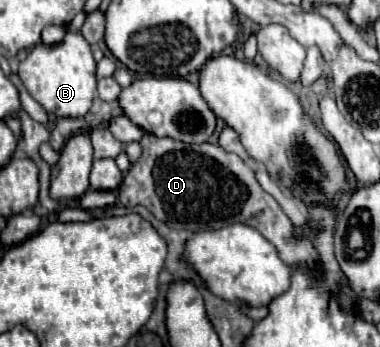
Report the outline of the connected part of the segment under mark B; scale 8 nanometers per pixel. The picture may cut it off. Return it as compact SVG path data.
M66 32L60 44L36 44L20 62L18 76L30 96L40 102L46 112L52 112L62 118L84 116L90 110L96 94L96 62L92 58L90 44L80 32Z

